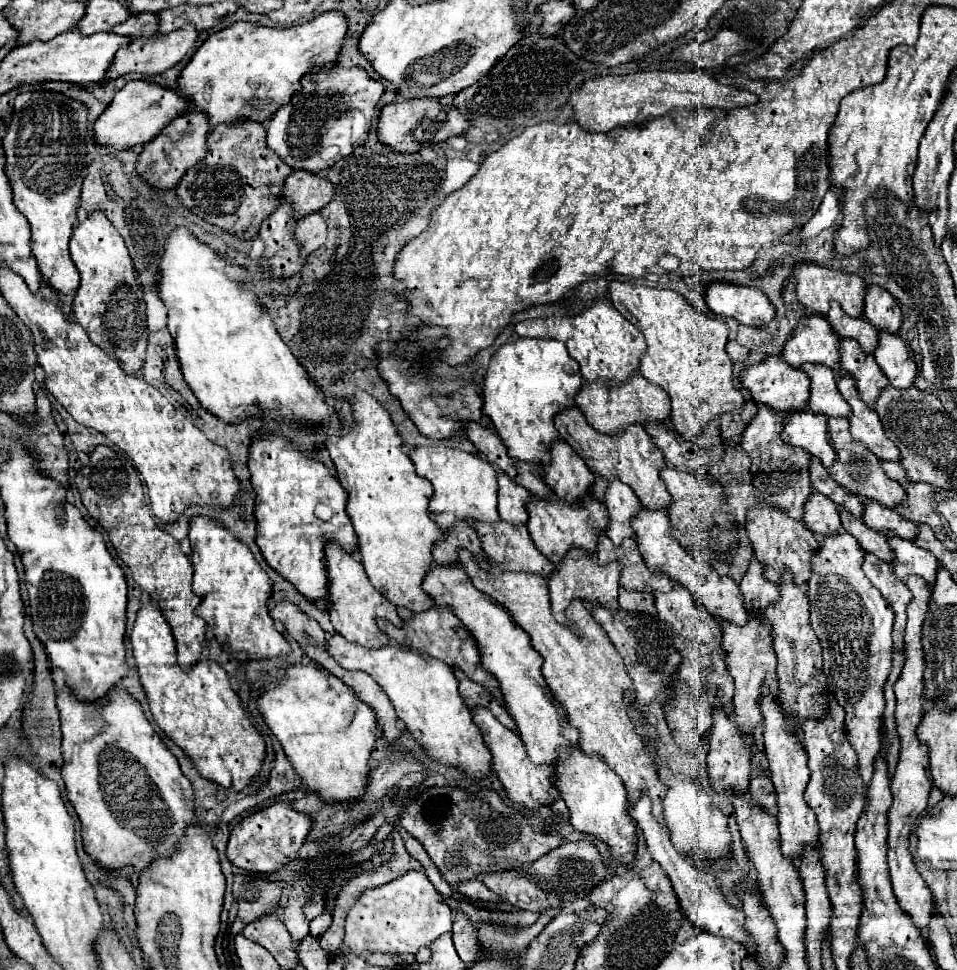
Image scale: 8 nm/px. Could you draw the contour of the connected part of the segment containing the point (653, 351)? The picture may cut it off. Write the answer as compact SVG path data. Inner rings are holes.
M621 280L609 282L607 290L609 290L609 298L611 298L613 306L629 322L637 324L639 330L643 332L645 342L647 342L647 350L641 356L639 372L649 382L667 390L667 394L671 398L671 422L681 436L685 436L687 440L695 440L703 432L703 428L709 420L715 420L725 412L735 412L743 406L743 394L733 384L733 362L725 352L729 332L727 332L727 326L723 320L697 312L675 290L659 290L659 288L651 288L651 286L643 286L643 284L621 282Z

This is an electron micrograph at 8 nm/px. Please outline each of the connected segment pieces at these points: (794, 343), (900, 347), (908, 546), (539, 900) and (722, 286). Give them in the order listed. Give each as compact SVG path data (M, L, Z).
M811 312L791 332L781 356L795 368L801 368L803 362L835 368L839 362L839 336L831 332L825 316Z
M879 332L879 344L873 352L877 364L895 388L909 388L917 374L915 356L909 354L909 346L893 332Z
M889 536L889 546L893 550L893 572L899 580L903 580L909 574L917 574L925 578L927 582L935 582L935 570L937 570L937 560L931 556L931 552L917 548L915 542L903 540L899 536Z
M519 870L483 872L477 876L477 880L517 908L533 912L541 912L547 908L545 892L531 878L523 876L523 872Z
M711 282L705 300L717 316L729 316L747 326L765 326L775 316L767 296L751 286Z

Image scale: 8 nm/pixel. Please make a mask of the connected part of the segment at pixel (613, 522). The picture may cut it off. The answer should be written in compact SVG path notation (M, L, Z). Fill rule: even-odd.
M609 478L607 490L605 490L605 506L609 510L609 526L607 536L619 546L623 538L635 536L631 528L631 518L641 510L641 504L635 496L635 492L623 484L621 480Z

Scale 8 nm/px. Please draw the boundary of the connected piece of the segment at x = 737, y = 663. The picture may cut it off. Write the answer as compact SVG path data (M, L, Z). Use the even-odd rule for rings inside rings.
M717 618L721 630L723 630L723 648L727 652L727 666L729 666L729 674L735 680L735 694L733 694L733 706L735 706L735 716L739 720L739 726L743 732L751 732L755 730L755 726L763 720L761 718L761 710L759 710L759 688L761 684L769 684L775 692L777 692L777 676L775 676L775 666L777 666L777 656L773 652L773 644L771 644L771 624L767 620L759 620L755 618L753 622L745 624L745 626L737 626L731 624L725 618Z

